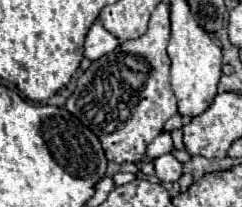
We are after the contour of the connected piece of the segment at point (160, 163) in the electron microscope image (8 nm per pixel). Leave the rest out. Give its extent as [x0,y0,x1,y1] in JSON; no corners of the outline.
[153,155,181,183]

